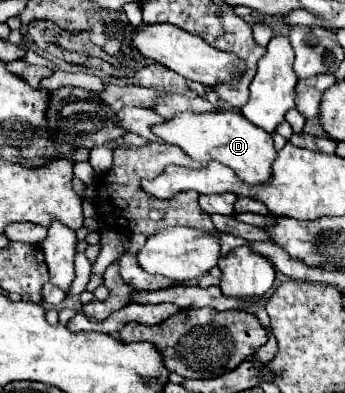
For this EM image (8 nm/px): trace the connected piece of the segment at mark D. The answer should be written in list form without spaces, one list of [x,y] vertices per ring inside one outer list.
[[[215,109],[209,113],[191,113],[191,111],[175,113],[171,119],[153,125],[151,131],[165,143],[181,147],[193,161],[197,163],[219,161],[231,167],[239,179],[251,185],[269,179],[271,163],[277,155],[277,151],[273,149],[273,139],[267,131],[249,123],[241,113],[225,109]]]

